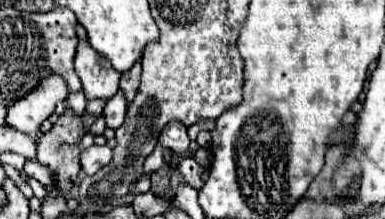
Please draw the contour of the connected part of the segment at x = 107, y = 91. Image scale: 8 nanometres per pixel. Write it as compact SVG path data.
M86 40L78 42L74 68L82 80L82 90L88 100L108 100L118 92L120 74L104 56L94 52L94 48Z

